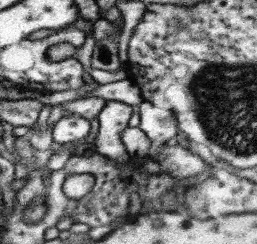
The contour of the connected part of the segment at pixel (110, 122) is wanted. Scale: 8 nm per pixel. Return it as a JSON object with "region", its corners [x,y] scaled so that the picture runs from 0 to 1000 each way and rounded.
{"region":[[[412,410],[377,475],[381,533],[358,586],[393,639],[482,668],[510,639],[490,627],[463,545],[494,516],[514,447],[510,430],[467,414]]]}

